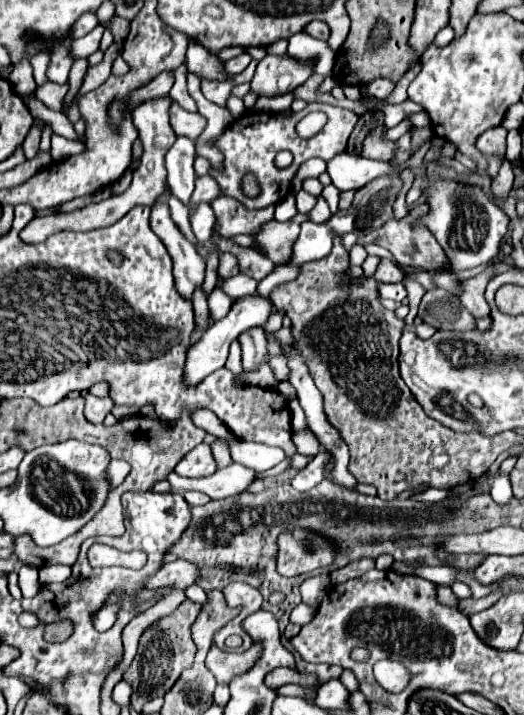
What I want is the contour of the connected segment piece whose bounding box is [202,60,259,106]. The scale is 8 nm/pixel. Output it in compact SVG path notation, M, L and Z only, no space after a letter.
M252 60L252 62L250 62L250 66L248 66L242 74L238 74L238 76L230 76L230 80L226 80L226 82L202 80L202 94L204 94L210 102L214 102L214 104L218 104L218 106L226 106L226 102L228 102L228 98L230 98L230 92L232 92L232 88L234 88L236 84L250 82L254 76L258 63L259 62L257 60Z

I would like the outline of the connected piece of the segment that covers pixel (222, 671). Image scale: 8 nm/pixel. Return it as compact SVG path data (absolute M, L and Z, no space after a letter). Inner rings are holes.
M212 646L206 658L206 666L212 670L218 682L230 682L230 678L234 674L242 674L242 670L246 670L254 658L258 658L258 646L252 646L246 654L228 654Z

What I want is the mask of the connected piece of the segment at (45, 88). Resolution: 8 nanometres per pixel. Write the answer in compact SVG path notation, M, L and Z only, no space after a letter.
M44 82L42 86L36 88L36 96L50 108L50 110L56 110L60 112L62 108L62 100L68 92L68 86L58 86L58 84L52 84L52 82Z

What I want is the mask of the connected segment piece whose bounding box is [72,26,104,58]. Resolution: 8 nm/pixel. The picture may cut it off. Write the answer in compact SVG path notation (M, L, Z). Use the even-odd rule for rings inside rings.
M96 26L96 28L94 28L90 34L86 34L84 38L74 40L74 44L72 44L72 54L74 54L76 58L84 58L84 56L94 54L94 52L100 48L102 32L104 32L104 28L102 28L102 26Z

